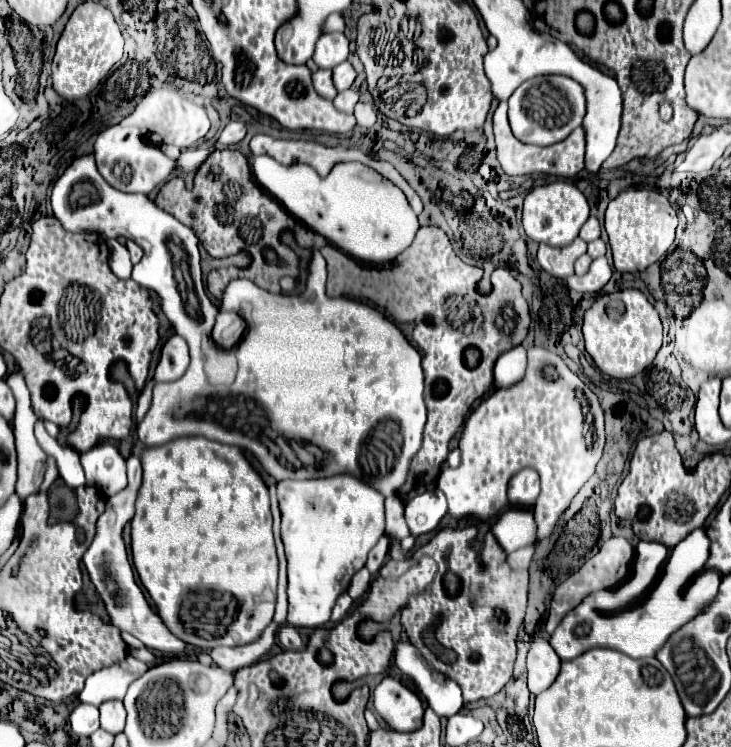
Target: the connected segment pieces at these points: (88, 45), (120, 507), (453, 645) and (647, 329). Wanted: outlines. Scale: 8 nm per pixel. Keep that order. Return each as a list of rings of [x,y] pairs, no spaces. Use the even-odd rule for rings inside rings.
[[[82,2],[72,16],[68,18],[64,32],[56,44],[56,54],[52,60],[52,82],[54,90],[66,100],[86,98],[102,78],[110,72],[110,68],[122,58],[124,38],[114,22],[112,12],[96,2]]]
[[[134,454],[126,460],[126,464],[128,464],[128,486],[108,500],[106,512],[98,520],[96,538],[84,554],[84,564],[86,564],[86,570],[90,574],[90,580],[94,582],[98,594],[102,596],[102,600],[106,604],[106,610],[108,610],[114,626],[134,634],[150,650],[180,654],[180,652],[184,652],[184,642],[174,638],[174,634],[170,634],[170,630],[164,626],[160,616],[150,608],[142,590],[136,584],[136,578],[132,576],[134,570],[128,562],[122,533],[124,526],[134,517],[134,500],[136,500],[138,488],[142,484],[142,464],[140,464],[140,458]]]
[[[466,526],[440,530],[410,560],[388,560],[380,574],[384,578],[400,576],[422,556],[432,556],[438,572],[424,592],[408,598],[408,604],[402,608],[402,626],[424,660],[462,688],[466,704],[490,698],[512,676],[516,634],[526,612],[528,572],[518,572],[508,566],[506,552],[492,534],[486,534],[480,546],[476,526]],[[432,636],[452,652],[432,652]]]
[[[622,290],[600,296],[584,314],[586,352],[612,378],[632,378],[652,364],[662,344],[662,322],[656,308],[640,290]]]

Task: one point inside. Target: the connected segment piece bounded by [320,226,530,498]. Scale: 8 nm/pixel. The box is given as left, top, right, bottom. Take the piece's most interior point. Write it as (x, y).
(429, 285)

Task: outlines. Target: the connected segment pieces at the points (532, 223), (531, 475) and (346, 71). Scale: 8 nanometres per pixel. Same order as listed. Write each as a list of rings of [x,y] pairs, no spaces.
[[[556,180],[550,184],[542,184],[538,188],[532,188],[524,198],[522,224],[526,236],[532,238],[534,242],[544,242],[550,246],[566,246],[578,236],[586,220],[588,220],[586,196],[572,182]]]
[[[524,468],[508,482],[508,500],[512,506],[534,506],[540,494],[540,476],[534,468]]]
[[[350,62],[338,64],[332,72],[334,72],[334,86],[336,86],[338,92],[348,90],[352,86],[352,82],[356,80],[356,72],[354,72],[354,68],[352,68]]]

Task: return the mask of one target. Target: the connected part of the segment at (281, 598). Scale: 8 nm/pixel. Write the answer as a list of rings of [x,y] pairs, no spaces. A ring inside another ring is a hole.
[[[280,560],[280,578],[278,578],[278,604],[276,604],[276,614],[274,614],[274,622],[278,626],[286,624],[286,564],[284,560]]]

